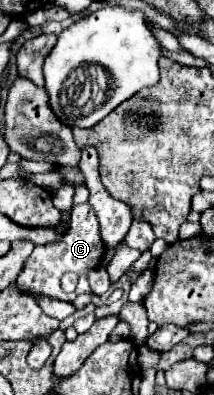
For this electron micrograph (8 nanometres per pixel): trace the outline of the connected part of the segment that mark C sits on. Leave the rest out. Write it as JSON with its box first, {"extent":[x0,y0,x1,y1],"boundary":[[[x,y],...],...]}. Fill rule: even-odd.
{"extent":[18,202,106,304],"boundary":[[[88,202],[78,204],[78,206],[74,206],[74,216],[72,216],[72,224],[70,224],[68,232],[60,240],[36,248],[36,252],[26,260],[26,268],[18,276],[18,284],[30,292],[38,292],[38,294],[66,300],[66,302],[72,302],[80,294],[92,294],[92,302],[98,304],[100,298],[92,292],[92,288],[88,284],[88,274],[90,274],[90,270],[94,270],[102,264],[104,254],[106,254],[106,246],[104,246],[104,240],[100,238],[100,226],[98,226],[96,212],[92,212]],[[66,272],[78,274],[78,286],[72,294],[64,292],[62,284],[60,284],[60,280]]]}

